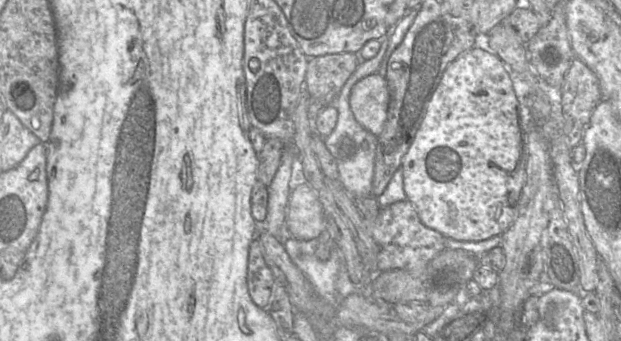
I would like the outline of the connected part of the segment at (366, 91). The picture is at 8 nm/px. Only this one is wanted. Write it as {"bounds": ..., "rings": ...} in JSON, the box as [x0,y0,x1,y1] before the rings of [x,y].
{"bounds":[350,73,390,136],"rings":[[[378,73],[360,79],[351,89],[350,108],[357,122],[379,136],[388,115],[390,93],[385,77]]]}

